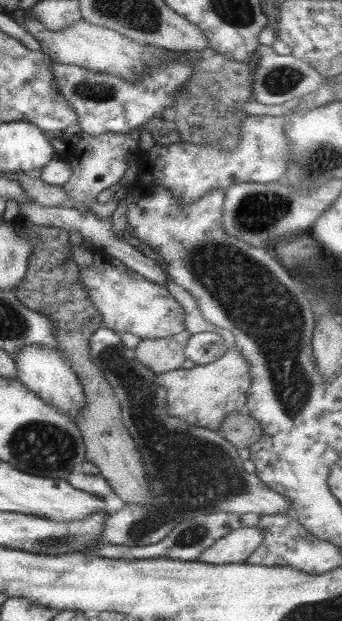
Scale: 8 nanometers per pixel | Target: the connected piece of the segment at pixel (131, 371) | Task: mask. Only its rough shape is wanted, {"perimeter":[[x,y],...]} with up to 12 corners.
{"perimeter":[[99,326],[89,359],[141,456],[146,505],[104,499],[141,547],[216,511],[289,514],[217,432],[166,414],[156,374]]}

